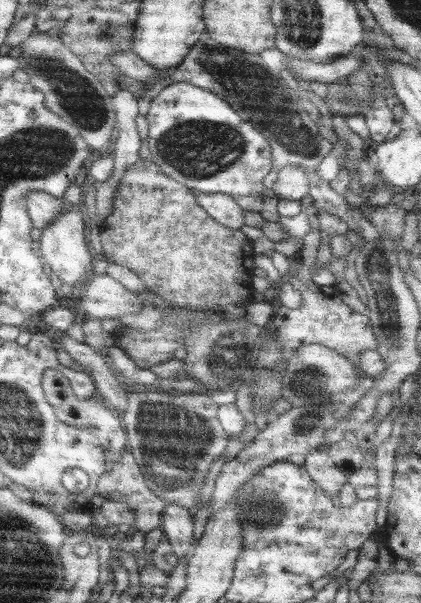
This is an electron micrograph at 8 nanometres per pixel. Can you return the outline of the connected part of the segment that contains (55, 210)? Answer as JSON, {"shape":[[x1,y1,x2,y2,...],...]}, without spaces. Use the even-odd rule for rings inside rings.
{"shape":[[41,191,27,193,25,200,32,227,37,229,43,229,68,204,63,198,57,199]]}

